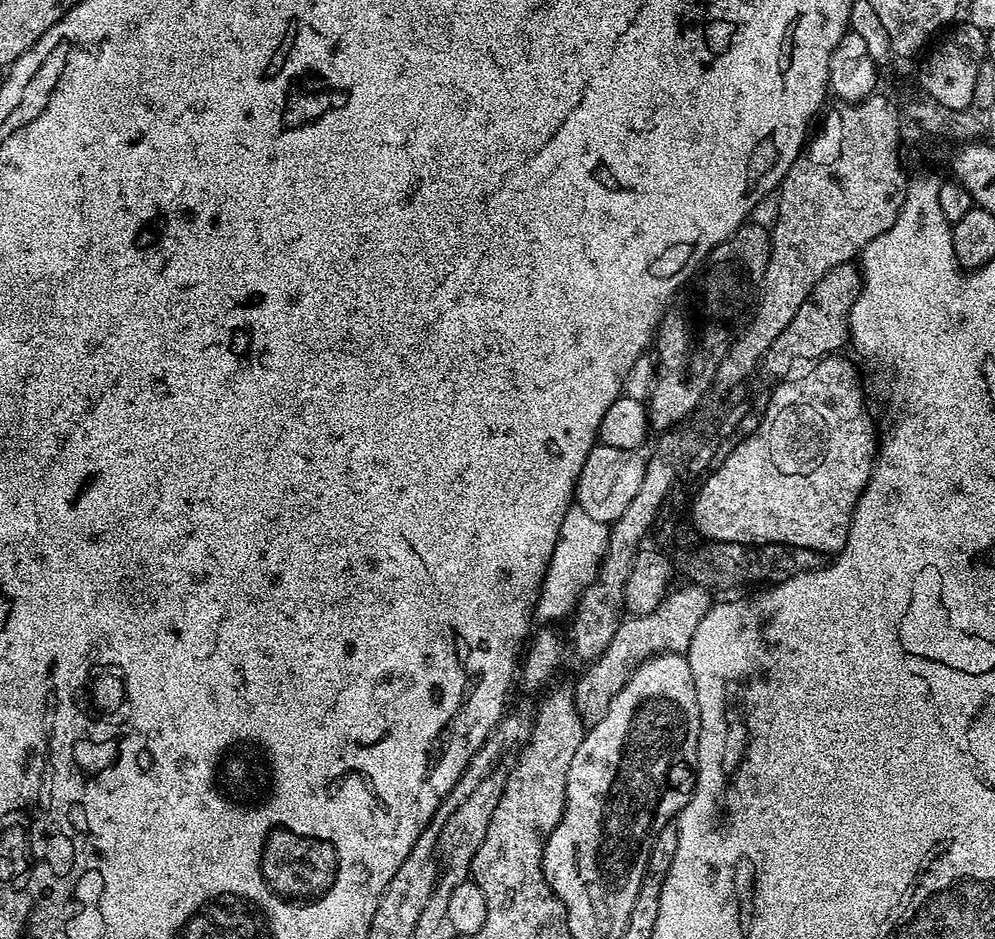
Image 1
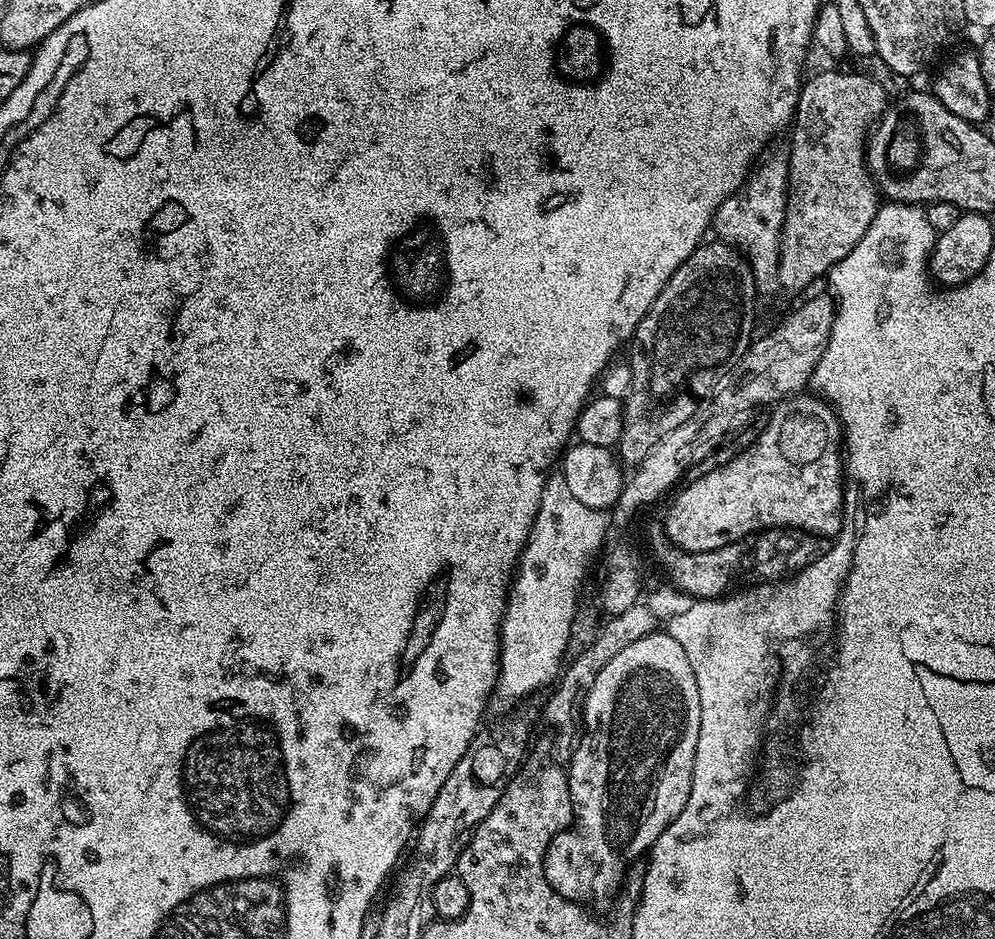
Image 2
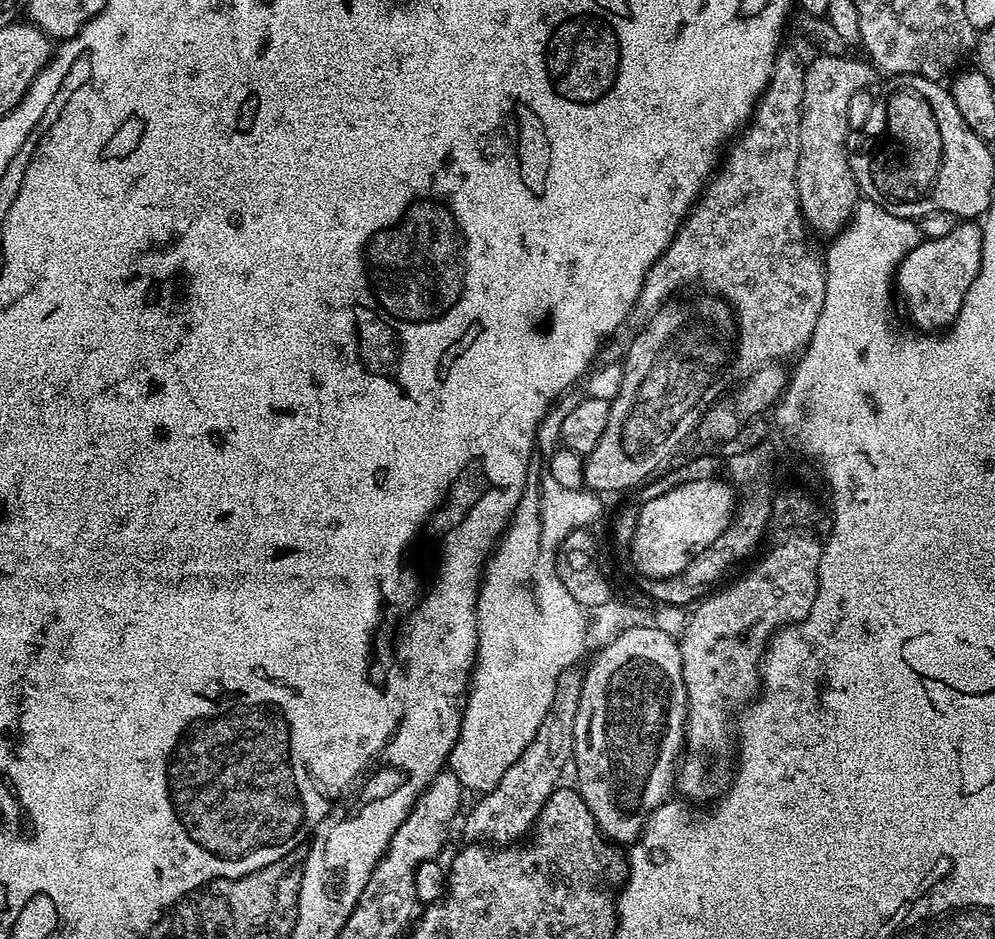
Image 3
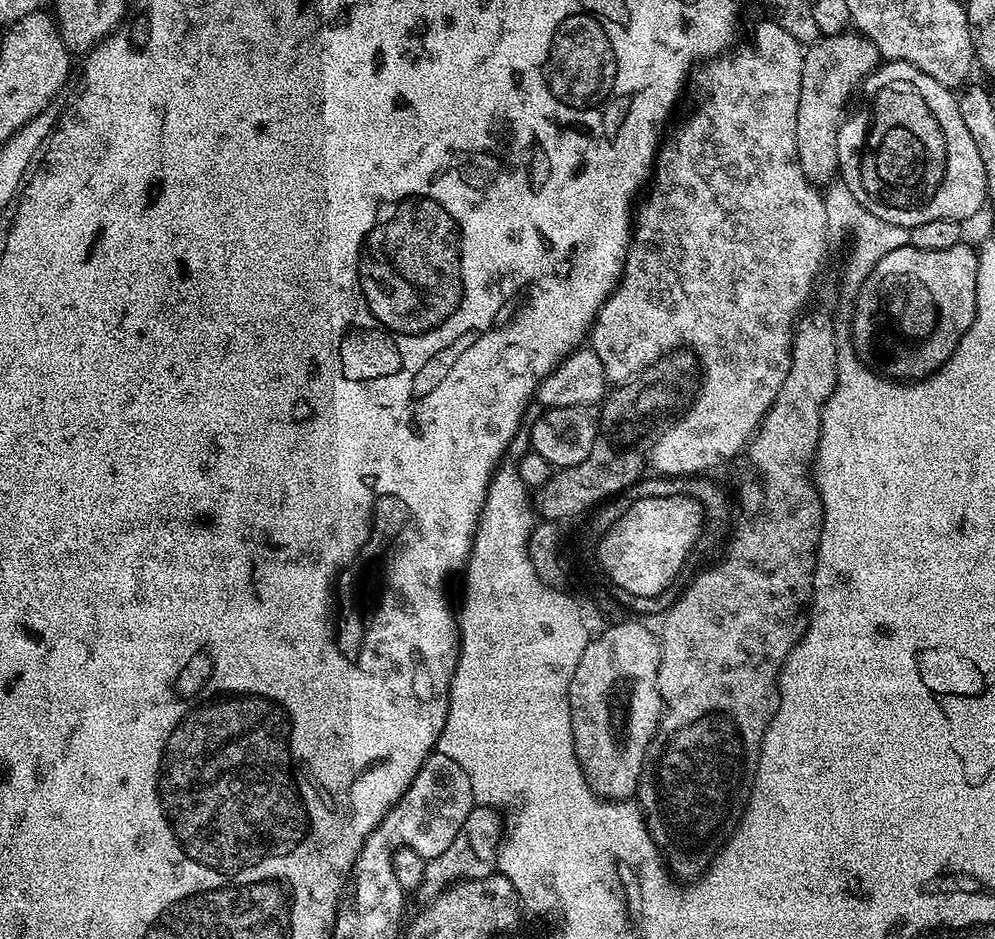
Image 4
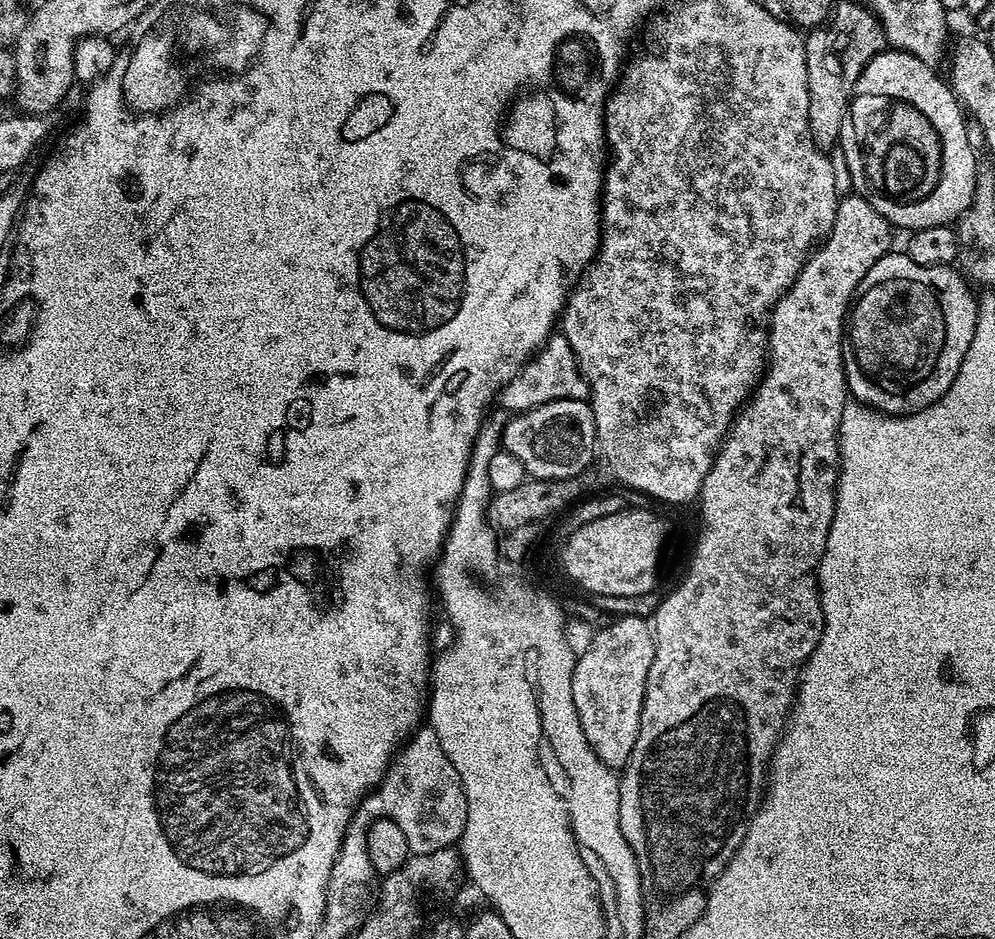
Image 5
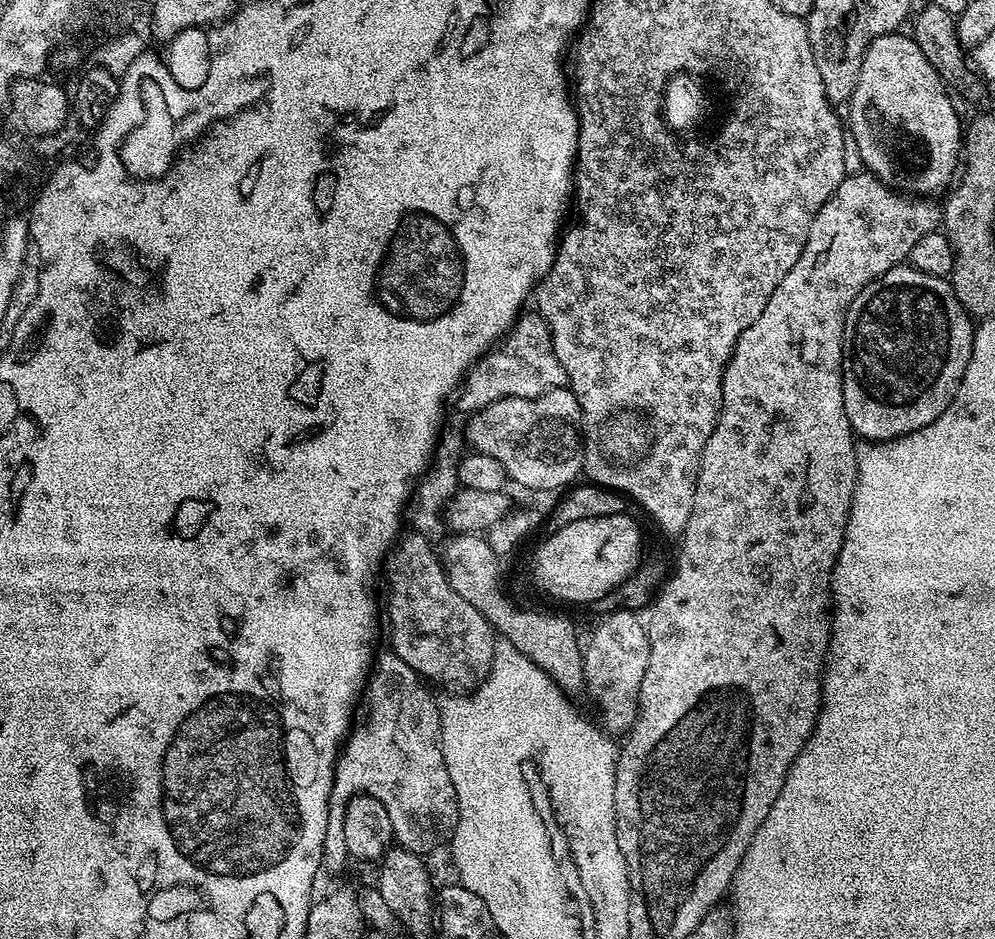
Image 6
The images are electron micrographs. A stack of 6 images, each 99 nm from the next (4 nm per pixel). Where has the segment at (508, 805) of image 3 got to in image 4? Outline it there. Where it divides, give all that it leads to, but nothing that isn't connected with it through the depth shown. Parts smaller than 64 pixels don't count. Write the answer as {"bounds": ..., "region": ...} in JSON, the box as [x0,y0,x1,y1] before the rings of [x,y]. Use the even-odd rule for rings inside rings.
{"bounds":[419,805,504,898],"region":[[[475,805],[466,820],[462,822],[461,829],[454,834],[453,841],[446,846],[446,850],[425,863],[419,893],[431,898],[458,880],[477,880],[493,875],[497,869],[496,860],[500,841],[504,836],[504,821],[502,822],[500,816],[501,813],[497,809],[488,805]]]}

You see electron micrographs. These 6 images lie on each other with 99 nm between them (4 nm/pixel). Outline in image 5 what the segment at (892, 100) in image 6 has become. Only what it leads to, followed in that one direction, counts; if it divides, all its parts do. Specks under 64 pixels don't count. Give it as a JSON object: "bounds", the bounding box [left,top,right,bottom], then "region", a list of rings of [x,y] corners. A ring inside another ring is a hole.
{"bounds":[856,50,978,230],"region":[[[885,50],[879,52],[864,67],[856,83],[860,87],[860,92],[892,92],[892,96],[904,96],[904,100],[920,104],[920,108],[924,108],[924,112],[932,116],[932,124],[940,128],[940,136],[944,136],[944,180],[940,180],[940,188],[936,188],[936,192],[932,192],[932,196],[928,196],[924,204],[904,204],[904,208],[900,208],[900,204],[892,204],[892,200],[880,200],[880,196],[876,196],[874,210],[878,210],[878,214],[882,214],[888,223],[897,229],[915,230],[939,224],[951,225],[960,219],[974,198],[978,157],[972,149],[968,128],[964,125],[966,116],[951,88],[932,72],[935,72],[933,65],[924,64],[909,52]]]}

